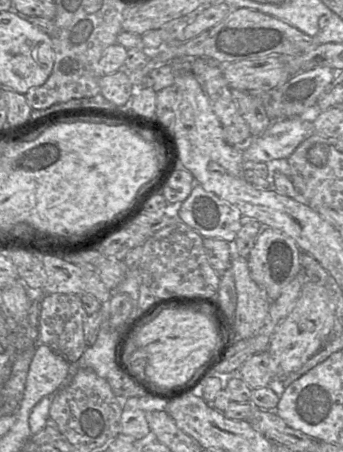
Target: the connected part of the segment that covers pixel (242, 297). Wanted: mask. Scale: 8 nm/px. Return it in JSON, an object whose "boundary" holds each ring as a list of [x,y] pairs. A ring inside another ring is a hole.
{"boundary":[[[233,257],[230,268],[237,293],[233,329],[235,339],[242,340],[254,336],[264,325],[271,300],[252,278],[247,259]]]}

